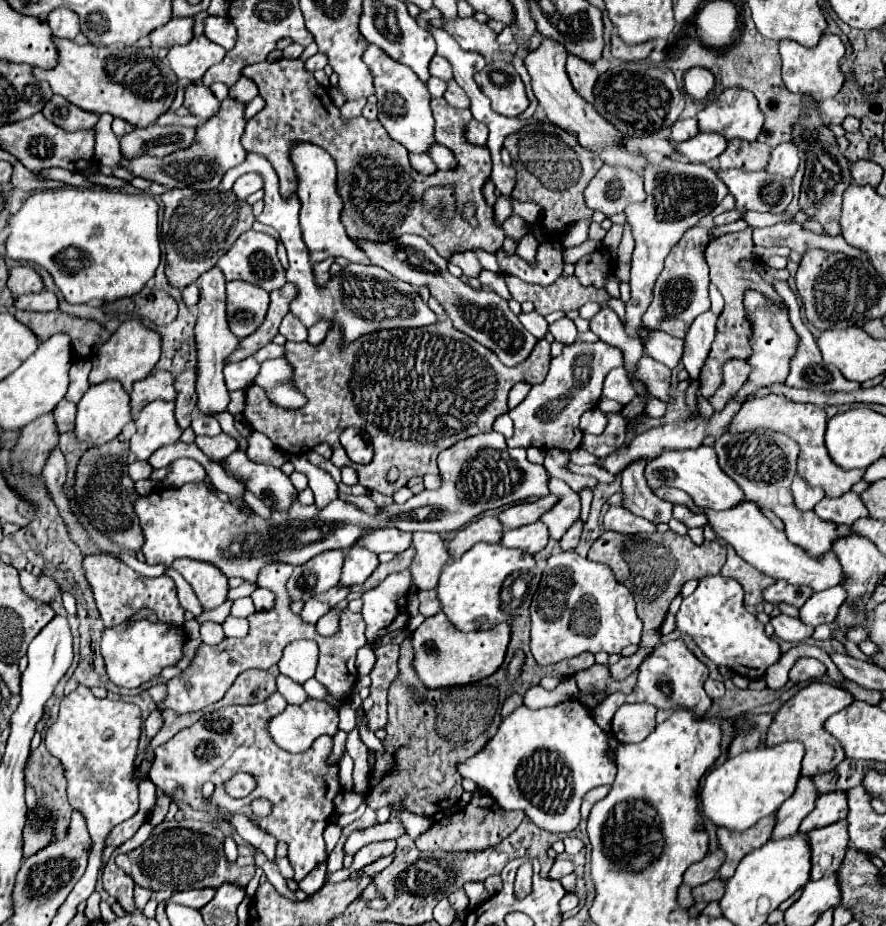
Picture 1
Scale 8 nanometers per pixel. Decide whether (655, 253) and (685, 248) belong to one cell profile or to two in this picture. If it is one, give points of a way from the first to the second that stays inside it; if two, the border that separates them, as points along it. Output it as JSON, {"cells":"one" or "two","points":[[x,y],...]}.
{"cells":"two","points":[[654,293],[657,278],[663,271],[665,258],[669,255],[671,248],[681,240],[683,234],[689,228],[697,225]]}

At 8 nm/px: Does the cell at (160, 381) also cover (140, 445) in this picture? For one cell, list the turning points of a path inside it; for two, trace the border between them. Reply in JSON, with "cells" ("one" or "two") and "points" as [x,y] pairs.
{"cells":"two","points":[[135,418],[139,415],[139,412],[141,412],[141,410],[143,410],[143,408],[147,406],[147,404],[150,404],[152,401],[174,401]]}

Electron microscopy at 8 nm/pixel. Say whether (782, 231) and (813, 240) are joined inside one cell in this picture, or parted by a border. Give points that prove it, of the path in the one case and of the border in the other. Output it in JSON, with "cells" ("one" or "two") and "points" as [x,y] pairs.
{"cells":"one","points":[[797,235]]}

